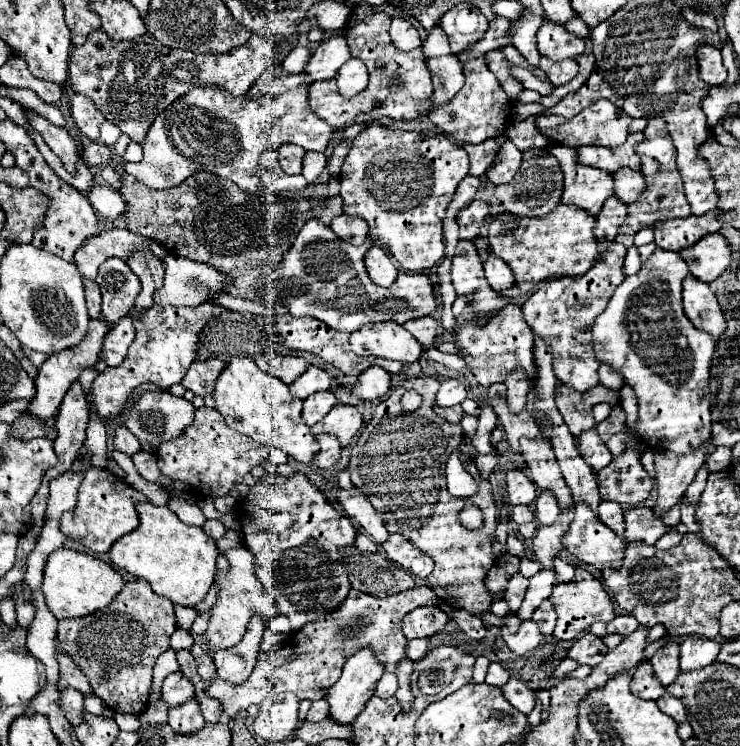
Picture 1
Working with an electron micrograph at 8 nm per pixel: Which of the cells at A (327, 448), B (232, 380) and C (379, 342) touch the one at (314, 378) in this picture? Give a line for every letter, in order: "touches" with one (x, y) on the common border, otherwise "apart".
A: apart
B: touches (293, 394)
C: apart

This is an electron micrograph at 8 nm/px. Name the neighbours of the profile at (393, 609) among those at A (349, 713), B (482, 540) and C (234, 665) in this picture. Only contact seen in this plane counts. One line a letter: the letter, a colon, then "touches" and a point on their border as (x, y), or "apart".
A: touches (345, 662)
B: touches (434, 591)
C: touches (245, 680)

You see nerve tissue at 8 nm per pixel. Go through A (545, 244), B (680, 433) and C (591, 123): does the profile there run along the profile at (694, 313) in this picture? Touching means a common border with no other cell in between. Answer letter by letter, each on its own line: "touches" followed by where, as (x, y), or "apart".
A: apart
B: touches (687, 316)
C: apart

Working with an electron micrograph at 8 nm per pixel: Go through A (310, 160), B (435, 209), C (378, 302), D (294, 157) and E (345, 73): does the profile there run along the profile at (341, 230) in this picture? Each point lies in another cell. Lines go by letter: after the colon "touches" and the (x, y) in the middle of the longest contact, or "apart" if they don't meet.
A: apart
B: touches (359, 217)
C: touches (345, 240)
D: apart
E: apart

